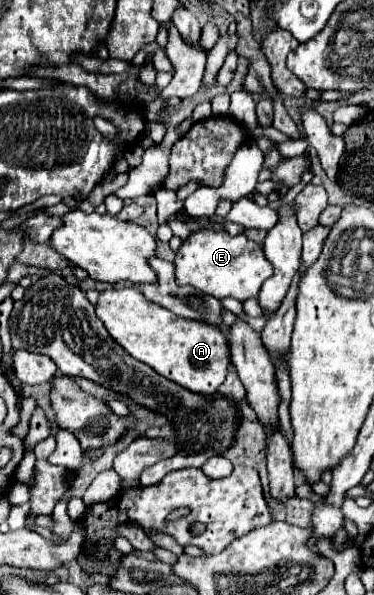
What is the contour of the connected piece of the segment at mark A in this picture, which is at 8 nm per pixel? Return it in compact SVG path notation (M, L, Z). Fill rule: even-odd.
M122 287L122 289L108 289L100 293L96 315L104 321L108 333L114 337L118 345L122 345L134 359L150 365L154 371L164 375L166 379L172 379L174 383L182 385L184 389L196 391L196 393L214 393L216 387L226 379L228 367L232 363L230 359L230 347L228 339L222 331L216 331L216 327L208 327L208 323L196 323L192 319L180 319L178 315L172 315L168 309L158 307L144 299L144 295L136 287Z

